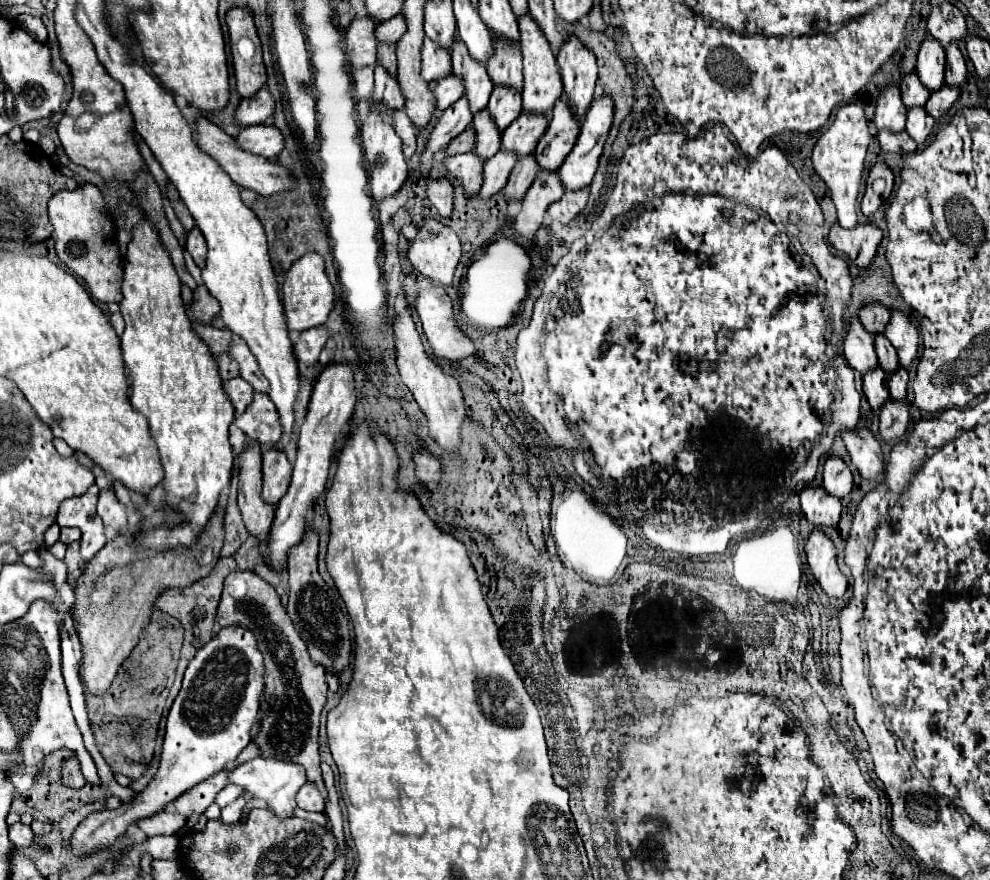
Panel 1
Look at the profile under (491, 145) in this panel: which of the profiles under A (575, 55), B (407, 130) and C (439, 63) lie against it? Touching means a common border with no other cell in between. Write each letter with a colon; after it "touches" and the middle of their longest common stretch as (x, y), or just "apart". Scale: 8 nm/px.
A: apart
B: apart
C: apart

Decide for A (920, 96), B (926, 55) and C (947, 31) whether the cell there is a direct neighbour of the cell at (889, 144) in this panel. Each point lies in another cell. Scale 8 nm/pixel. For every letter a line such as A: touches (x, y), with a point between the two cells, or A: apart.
A: apart
B: apart
C: apart

